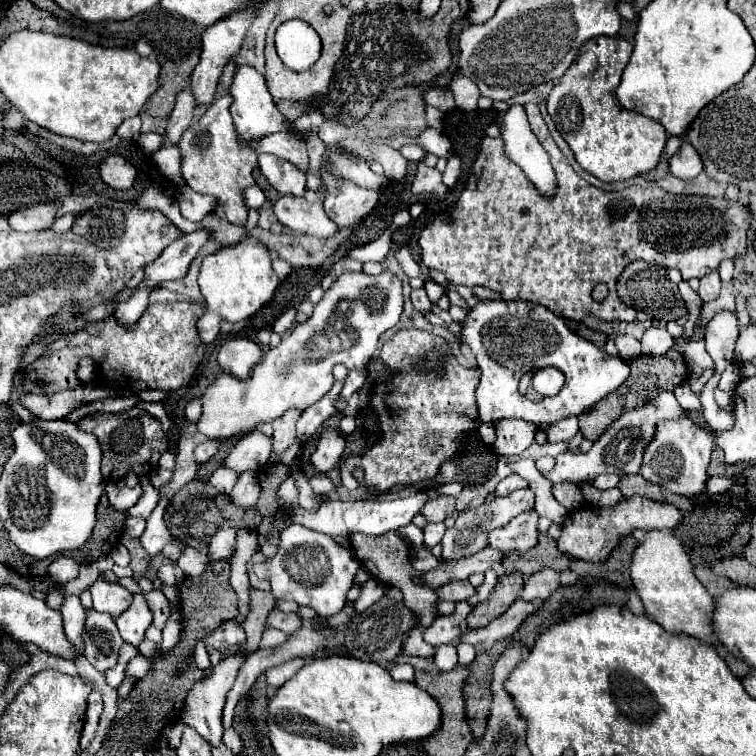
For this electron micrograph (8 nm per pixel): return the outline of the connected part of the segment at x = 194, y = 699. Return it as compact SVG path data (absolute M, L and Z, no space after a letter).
M242 646L240 652L236 654L224 654L222 660L210 670L210 674L196 682L194 688L188 692L186 696L186 706L184 706L184 712L182 712L182 722L192 726L202 738L206 738L212 746L220 744L222 742L222 708L224 708L224 700L226 700L226 692L232 688L236 676L238 676L238 670L242 668L242 664L246 662L248 654L246 654L246 648Z

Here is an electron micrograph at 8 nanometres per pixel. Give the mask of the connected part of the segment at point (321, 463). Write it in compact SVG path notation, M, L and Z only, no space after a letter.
M326 428L320 434L320 440L316 444L316 452L312 454L312 464L314 464L316 472L328 474L332 468L336 468L336 464L344 456L344 448L346 448L344 436L338 430Z

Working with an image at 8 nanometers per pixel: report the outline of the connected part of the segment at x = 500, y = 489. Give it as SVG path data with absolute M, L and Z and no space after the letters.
M512 474L512 476L504 478L504 480L496 486L496 496L506 496L506 494L510 494L510 492L514 492L514 490L518 490L518 488L526 488L526 486L528 486L528 482L526 482L524 478L520 478L518 474Z

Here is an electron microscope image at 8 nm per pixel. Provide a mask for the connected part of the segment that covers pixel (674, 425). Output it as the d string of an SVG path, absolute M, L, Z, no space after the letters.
M682 412L678 420L658 422L650 444L644 450L640 474L648 482L664 486L664 488L672 490L674 494L682 494L682 496L700 494L700 492L704 492L704 484L708 478L706 466L710 462L712 446L714 446L714 442L712 442L710 430L706 430L696 420L692 420L692 416L688 412Z

